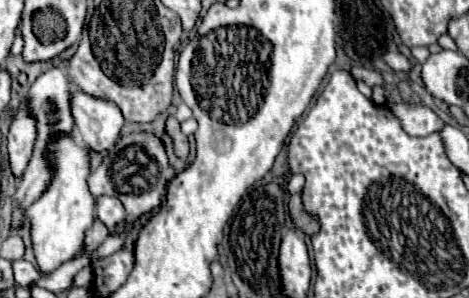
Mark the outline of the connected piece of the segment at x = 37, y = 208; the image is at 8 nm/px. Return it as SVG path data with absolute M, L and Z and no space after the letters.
M71 133L51 135L47 143L47 159L51 163L51 183L43 195L25 209L31 225L31 241L41 271L55 271L61 263L77 257L85 247L85 233L95 221L95 197L87 187L91 173L91 155L85 145L79 145Z

